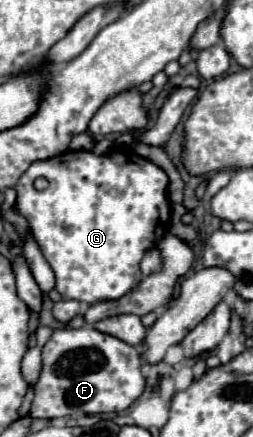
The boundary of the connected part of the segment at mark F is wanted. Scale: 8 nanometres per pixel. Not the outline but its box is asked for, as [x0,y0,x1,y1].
[31,328,145,418]

